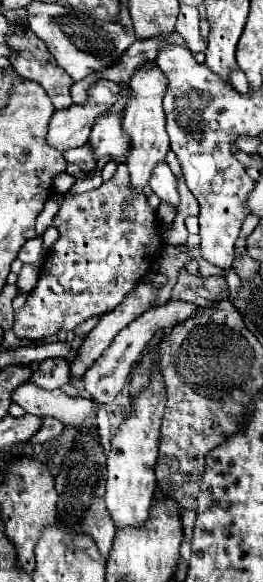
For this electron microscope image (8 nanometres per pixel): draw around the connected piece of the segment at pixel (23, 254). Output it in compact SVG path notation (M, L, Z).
M35 236L31 238L19 252L19 260L23 264L41 264L41 256L43 256L43 236Z

